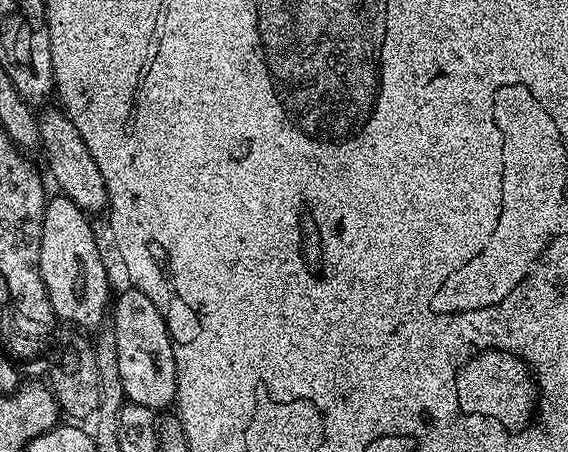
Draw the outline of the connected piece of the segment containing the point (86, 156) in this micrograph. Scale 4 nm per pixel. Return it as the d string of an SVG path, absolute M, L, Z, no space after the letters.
M62 108L47 109L38 114L40 129L41 154L47 160L47 169L55 180L55 185L62 196L67 197L77 207L81 207L88 215L103 213L107 207L107 188L105 178L101 176L101 167L97 167L97 159L85 147L85 139L81 139L81 131L73 127L66 112Z

